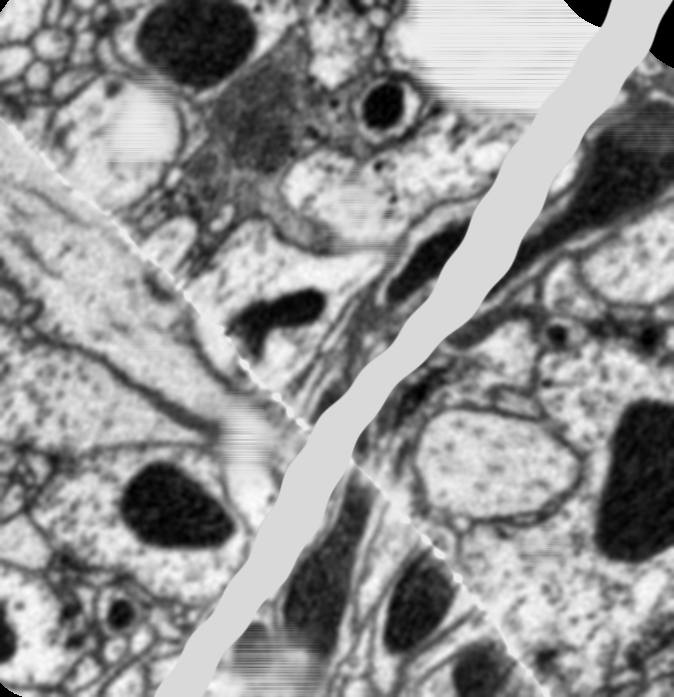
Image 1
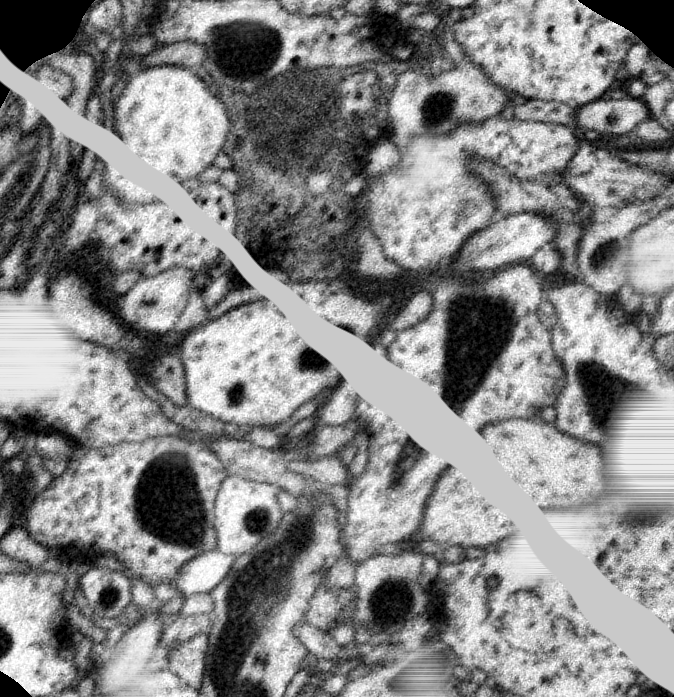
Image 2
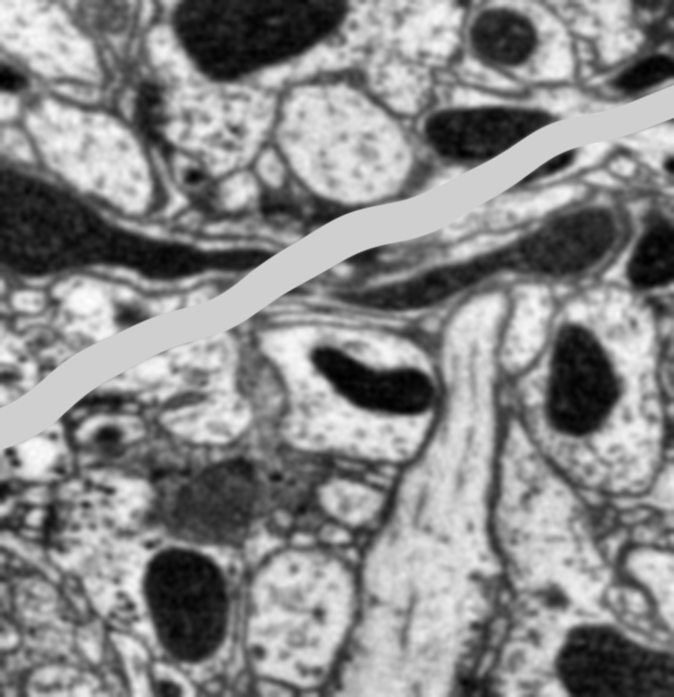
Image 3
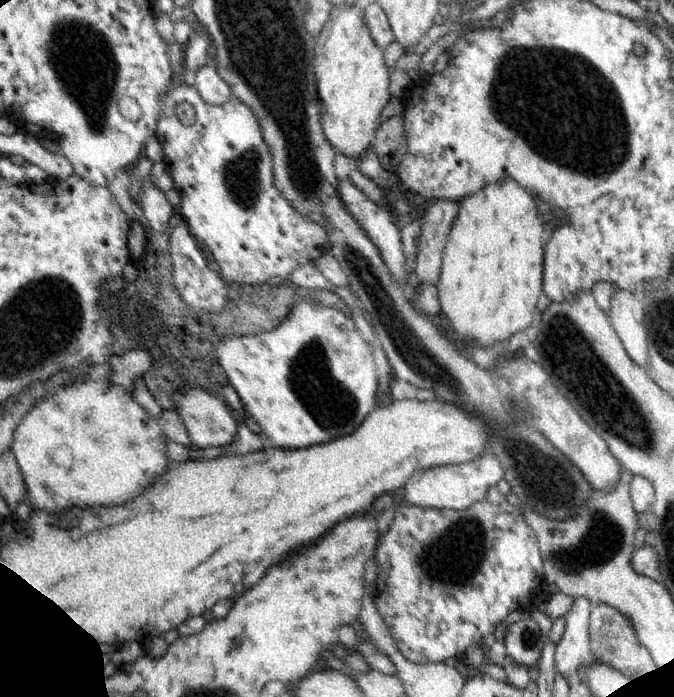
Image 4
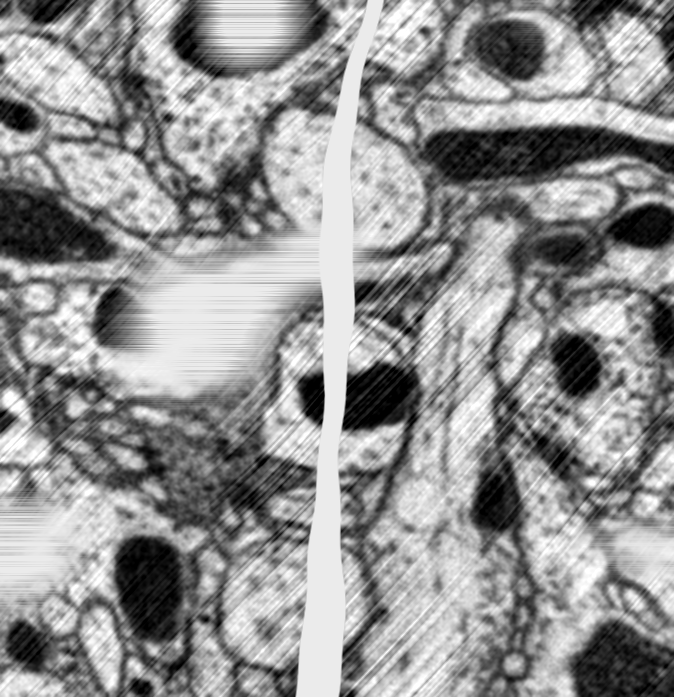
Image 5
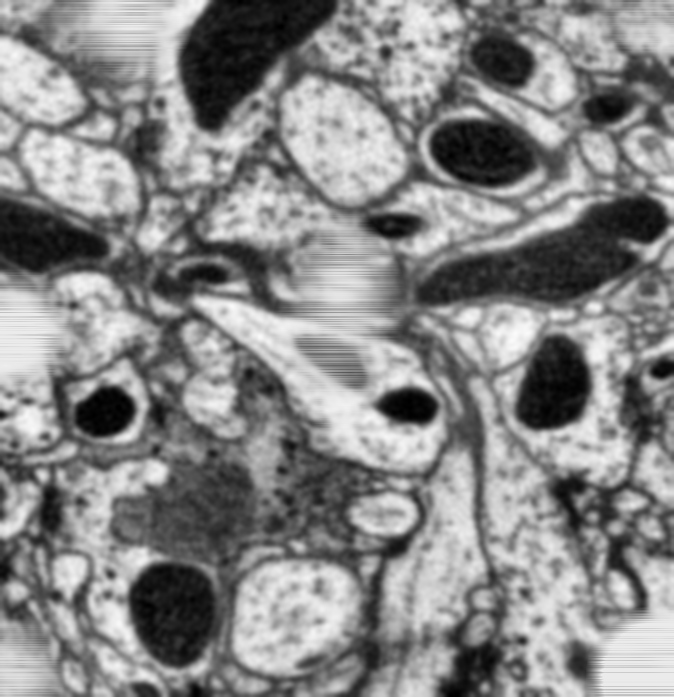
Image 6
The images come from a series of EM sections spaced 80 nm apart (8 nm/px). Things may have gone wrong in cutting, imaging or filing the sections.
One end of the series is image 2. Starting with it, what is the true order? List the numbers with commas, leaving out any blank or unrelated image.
2, 6, 1, 3, 4, 5

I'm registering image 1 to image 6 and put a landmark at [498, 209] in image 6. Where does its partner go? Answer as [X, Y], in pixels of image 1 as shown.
[382, 575]

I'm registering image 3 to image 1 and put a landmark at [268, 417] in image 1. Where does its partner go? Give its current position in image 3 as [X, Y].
[457, 358]

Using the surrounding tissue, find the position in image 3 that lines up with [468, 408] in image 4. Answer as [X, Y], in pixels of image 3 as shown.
[472, 275]

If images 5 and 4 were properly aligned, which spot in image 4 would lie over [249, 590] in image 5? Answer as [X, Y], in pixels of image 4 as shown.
[82, 416]

